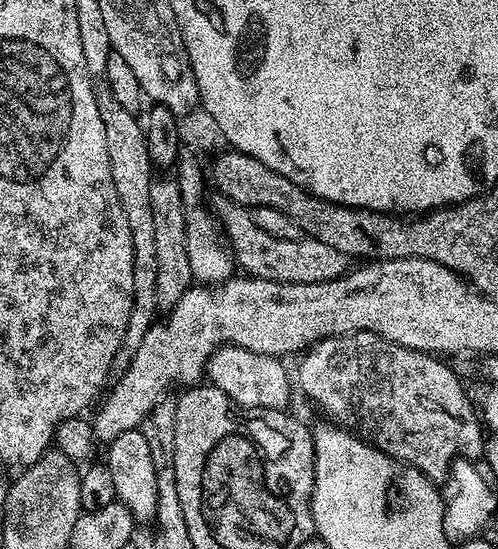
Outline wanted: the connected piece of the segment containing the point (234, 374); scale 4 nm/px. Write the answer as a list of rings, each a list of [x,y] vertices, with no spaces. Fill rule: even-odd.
[[[227,344],[213,351],[209,357],[209,367],[207,369],[207,380],[210,385],[219,390],[223,390],[223,394],[227,394],[227,398],[231,398],[237,404],[242,404],[245,408],[266,408],[267,410],[285,410],[289,404],[289,384],[291,388],[291,372],[284,368],[282,361],[274,356],[259,356],[247,350],[240,348],[234,344]]]

